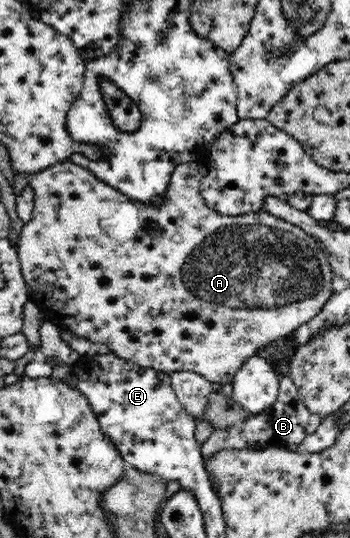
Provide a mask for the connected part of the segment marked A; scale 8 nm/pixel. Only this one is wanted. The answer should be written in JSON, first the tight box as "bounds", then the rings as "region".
{"bounds":[16,159,334,385],"region":[[[69,159],[30,174],[28,180],[28,185],[35,194],[33,210],[18,236],[16,249],[23,278],[30,290],[30,301],[40,310],[45,320],[53,323],[60,330],[68,329],[91,342],[105,344],[111,353],[125,362],[164,373],[196,372],[209,382],[217,382],[221,385],[232,384],[235,373],[250,356],[257,354],[258,350],[266,344],[291,335],[294,330],[310,322],[321,312],[325,302],[334,293],[331,288],[333,273],[329,256],[327,257],[323,252],[321,244],[314,236],[267,211],[231,216],[219,214],[205,205],[200,192],[202,176],[199,171],[199,161],[177,165],[171,173],[167,192],[153,204],[130,200],[119,190],[114,190],[105,182],[99,181],[99,178],[95,177],[89,169]]]}

